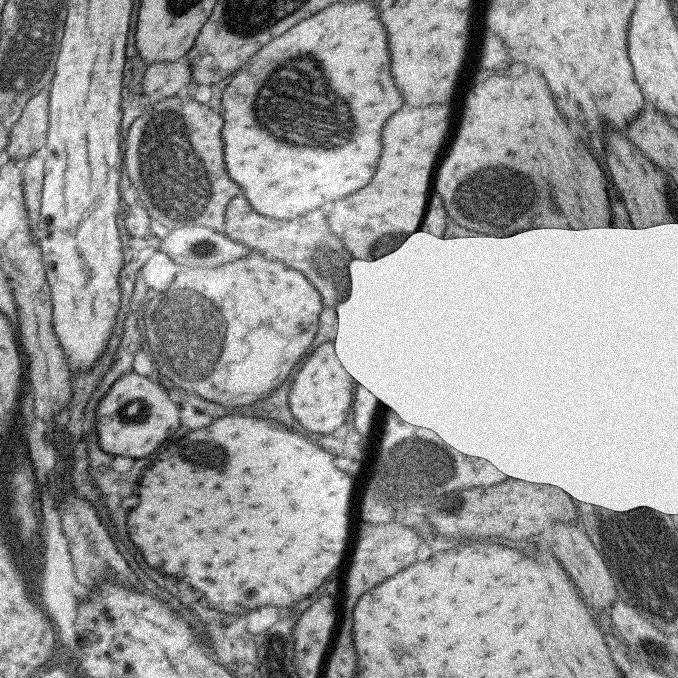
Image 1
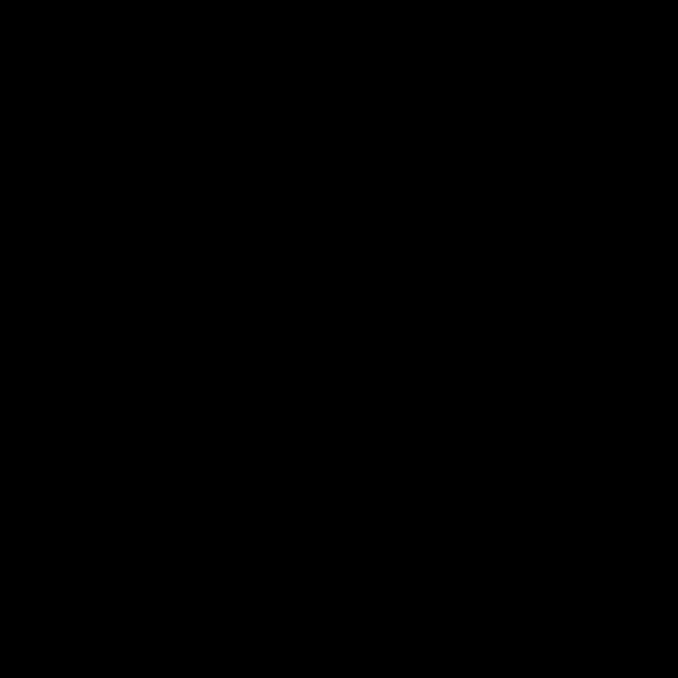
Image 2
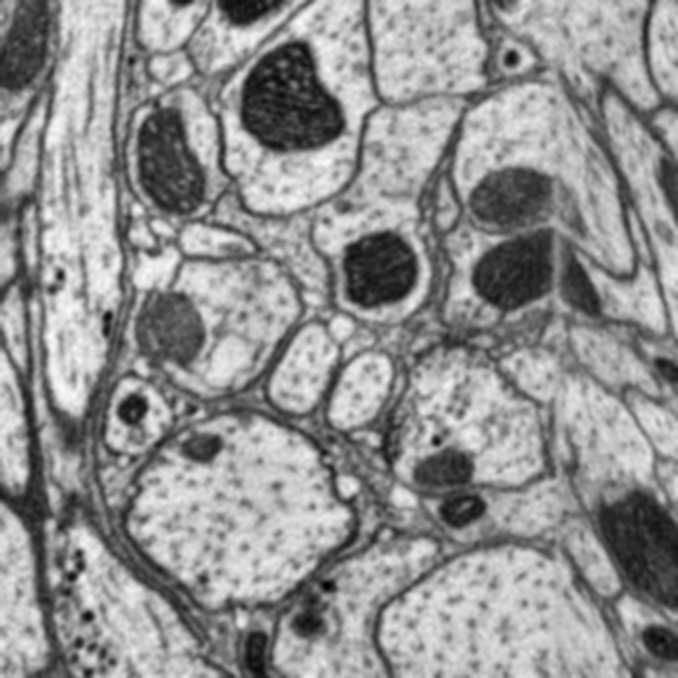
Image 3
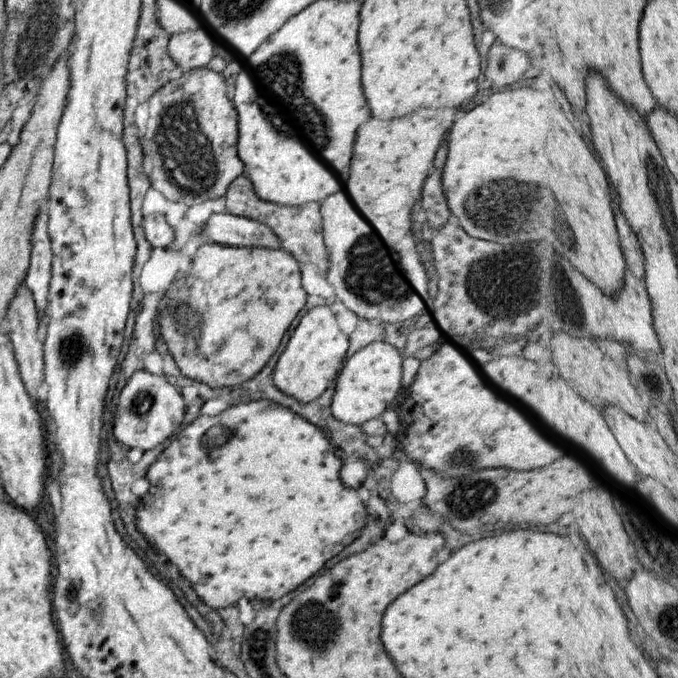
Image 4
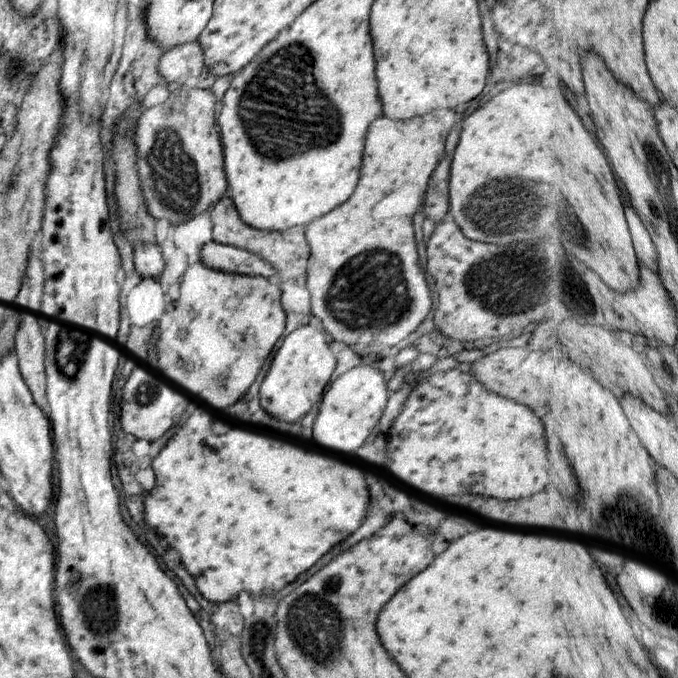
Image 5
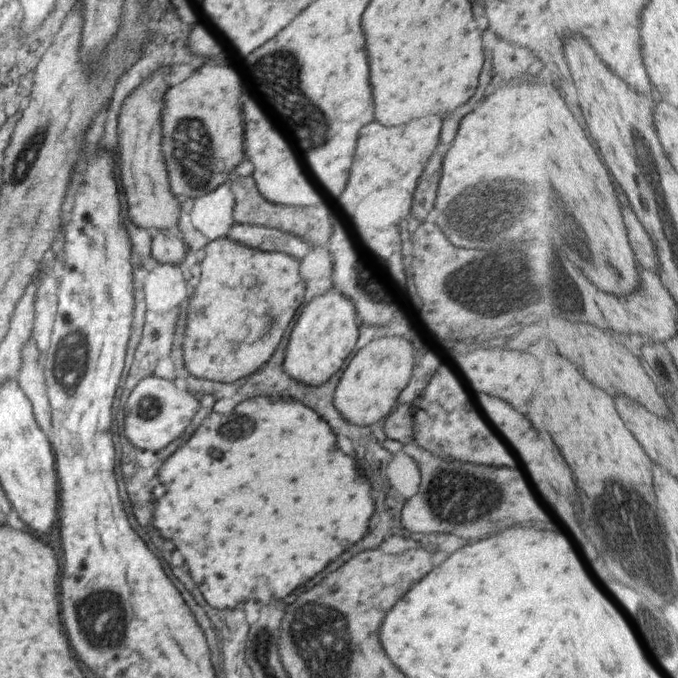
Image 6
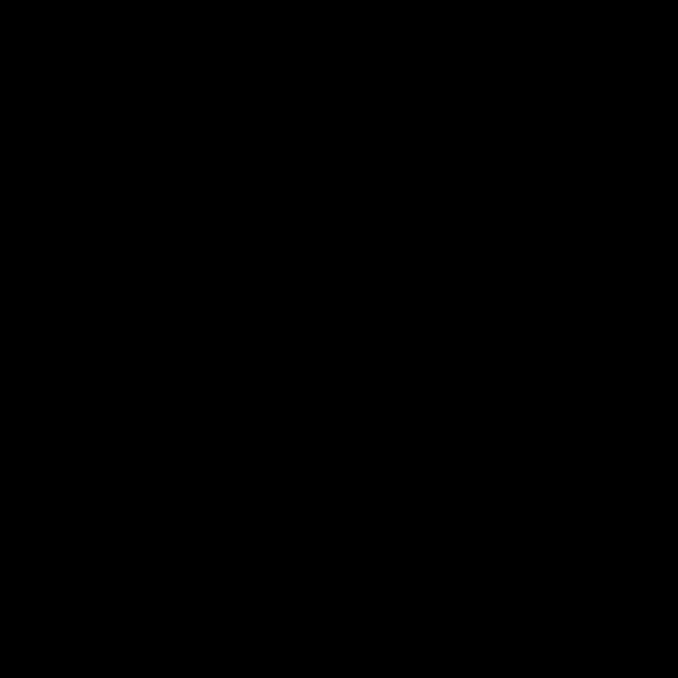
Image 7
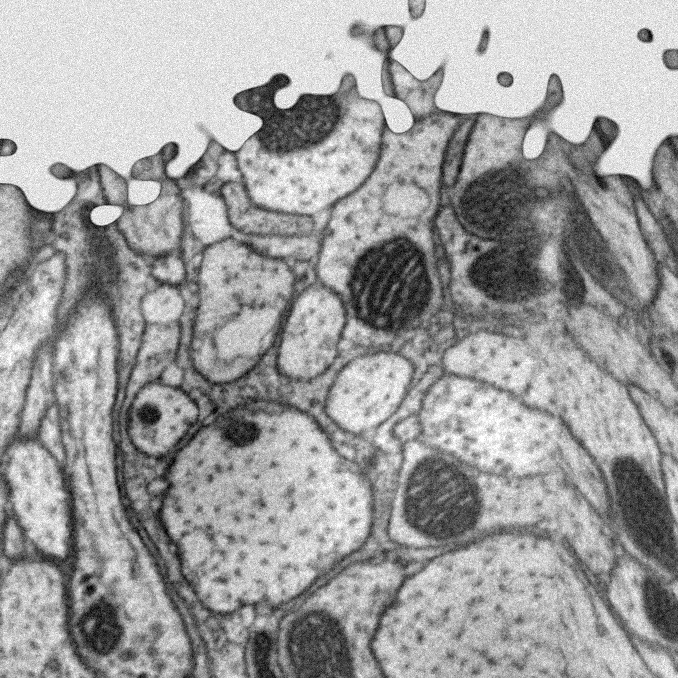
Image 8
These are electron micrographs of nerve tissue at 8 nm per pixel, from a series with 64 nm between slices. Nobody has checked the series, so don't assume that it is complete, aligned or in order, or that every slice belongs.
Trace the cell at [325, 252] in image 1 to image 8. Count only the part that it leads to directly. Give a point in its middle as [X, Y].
[244, 216]

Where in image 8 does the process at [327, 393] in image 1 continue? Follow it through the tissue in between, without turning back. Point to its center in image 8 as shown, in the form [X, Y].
[312, 339]

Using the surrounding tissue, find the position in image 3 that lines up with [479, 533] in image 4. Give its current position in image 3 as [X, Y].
[470, 542]

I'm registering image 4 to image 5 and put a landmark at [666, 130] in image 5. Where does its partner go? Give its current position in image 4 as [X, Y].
[661, 132]

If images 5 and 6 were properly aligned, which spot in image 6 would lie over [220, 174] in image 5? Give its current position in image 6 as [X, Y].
[238, 154]

